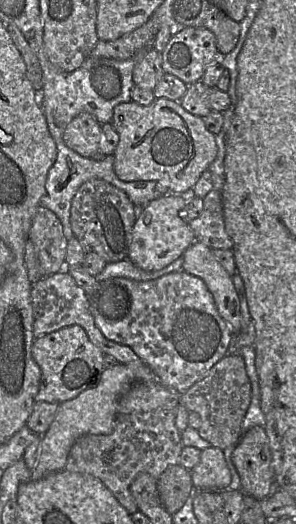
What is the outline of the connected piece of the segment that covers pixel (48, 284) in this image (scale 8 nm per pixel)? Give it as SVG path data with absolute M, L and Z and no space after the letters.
M66 270L43 277L34 283L31 287L30 300L33 310L33 335L35 339L67 326L79 325L85 330L89 340L94 345L104 354L111 355L117 362L125 364L140 359L129 346L108 340L103 336L90 312L87 294Z

